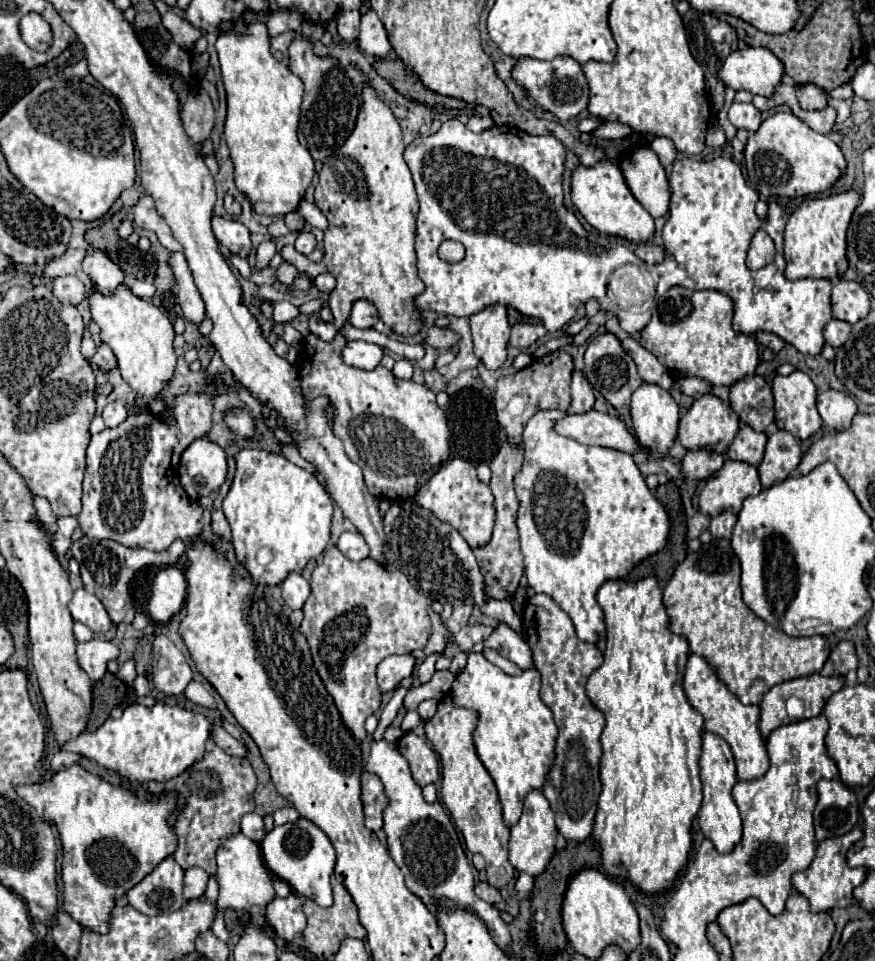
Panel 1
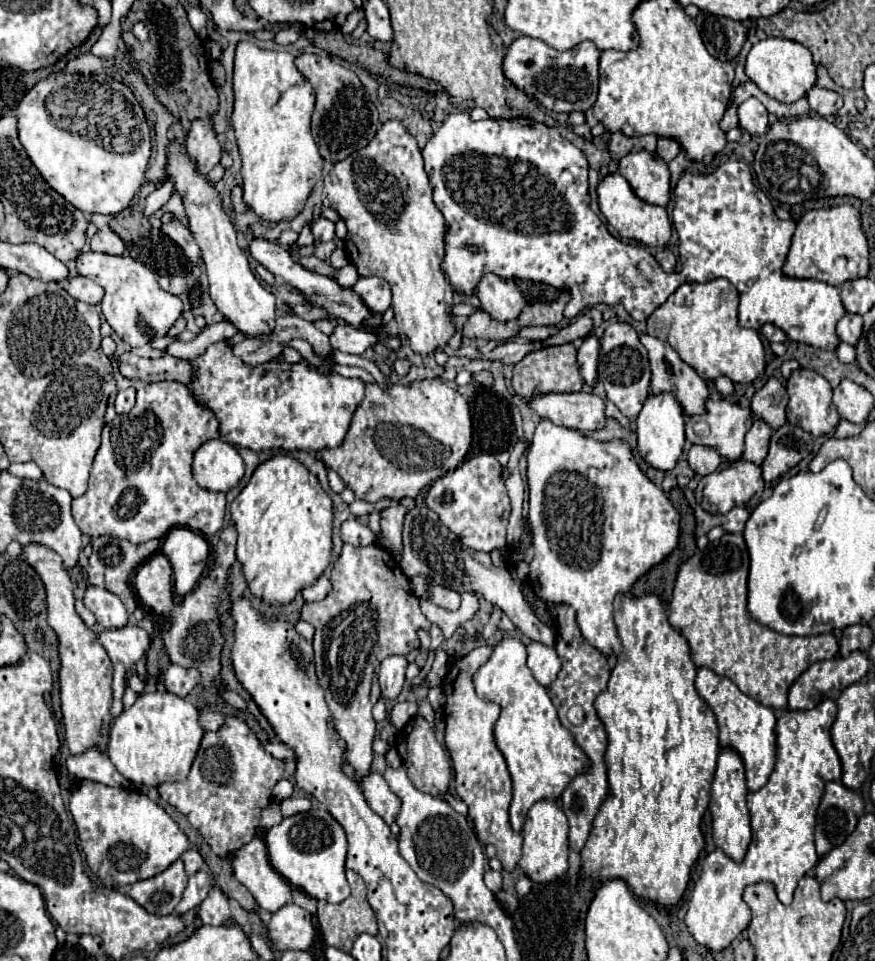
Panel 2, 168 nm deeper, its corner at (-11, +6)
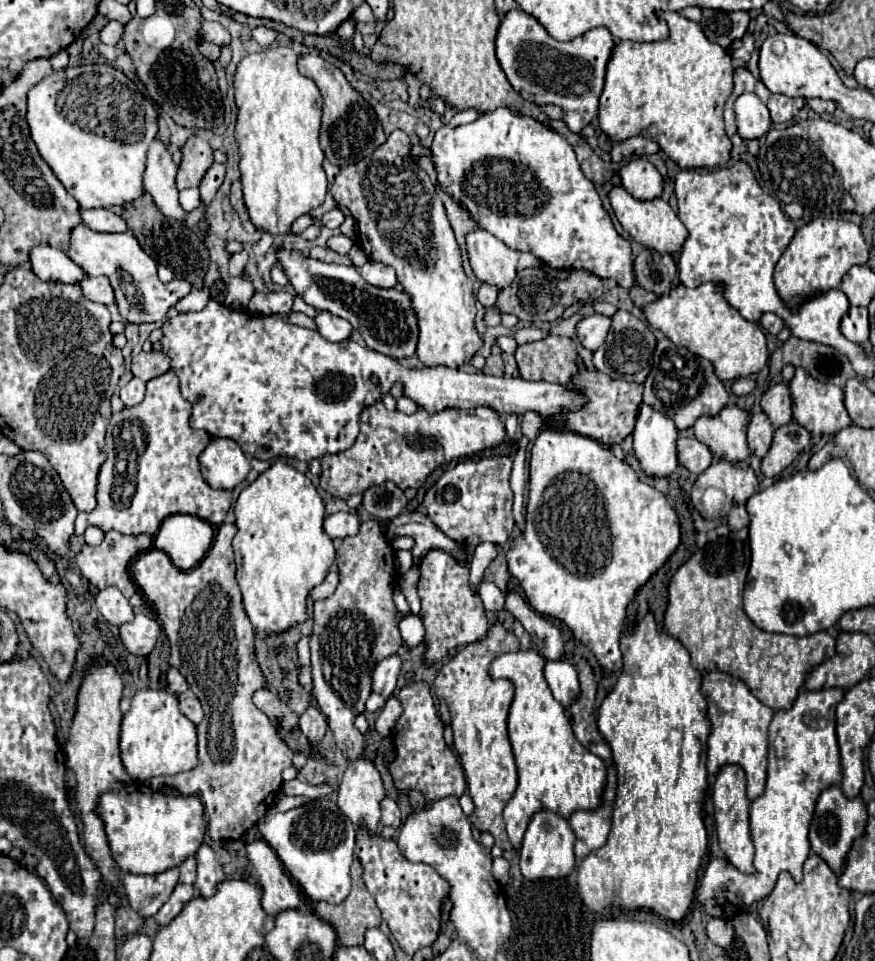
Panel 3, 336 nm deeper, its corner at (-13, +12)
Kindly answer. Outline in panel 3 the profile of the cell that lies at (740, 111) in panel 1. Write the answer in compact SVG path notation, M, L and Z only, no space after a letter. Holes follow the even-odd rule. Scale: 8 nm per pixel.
M743 93L737 97L735 117L737 117L737 131L743 139L759 139L771 129L769 109L753 93Z

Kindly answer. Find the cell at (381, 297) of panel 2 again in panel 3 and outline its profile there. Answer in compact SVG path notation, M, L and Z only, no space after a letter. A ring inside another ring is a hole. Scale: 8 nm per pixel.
M367 261L361 269L359 269L361 277L371 283L373 287L381 287L381 289L391 289L397 285L397 279L395 279L395 271L393 267L389 265L383 265L383 263L373 263L373 261Z

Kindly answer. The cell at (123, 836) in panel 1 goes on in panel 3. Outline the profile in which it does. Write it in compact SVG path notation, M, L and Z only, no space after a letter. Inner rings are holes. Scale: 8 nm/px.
M131 783L131 785L125 785L121 791L101 793L97 799L95 813L103 821L103 829L107 835L107 843L109 843L113 861L119 865L119 869L123 873L135 873L135 875L163 873L171 867L177 867L189 855L195 855L203 843L203 835L205 835L205 827L207 827L205 819L203 819L203 805L199 803L197 797L163 795L159 791L149 789L143 783Z

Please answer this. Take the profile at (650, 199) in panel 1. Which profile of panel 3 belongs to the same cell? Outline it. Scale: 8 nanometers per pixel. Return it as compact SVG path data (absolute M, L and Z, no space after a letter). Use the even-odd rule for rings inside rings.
M633 157L619 169L623 187L635 199L657 199L663 193L663 177L645 157Z

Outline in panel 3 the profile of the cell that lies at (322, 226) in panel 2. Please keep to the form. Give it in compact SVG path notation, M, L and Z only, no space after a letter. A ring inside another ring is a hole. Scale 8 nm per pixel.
M331 209L331 211L327 211L323 217L321 217L321 223L323 223L323 227L327 227L327 229L337 229L341 223L343 223L343 213L339 211L339 209Z

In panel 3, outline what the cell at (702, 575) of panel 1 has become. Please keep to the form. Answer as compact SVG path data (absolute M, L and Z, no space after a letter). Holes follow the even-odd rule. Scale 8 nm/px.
M747 529L731 531L727 537L719 537L693 553L669 583L665 629L685 645L693 665L701 673L719 669L735 675L773 711L789 709L809 669L835 655L835 637L827 631L795 637L759 629L743 611L743 587L749 563Z

